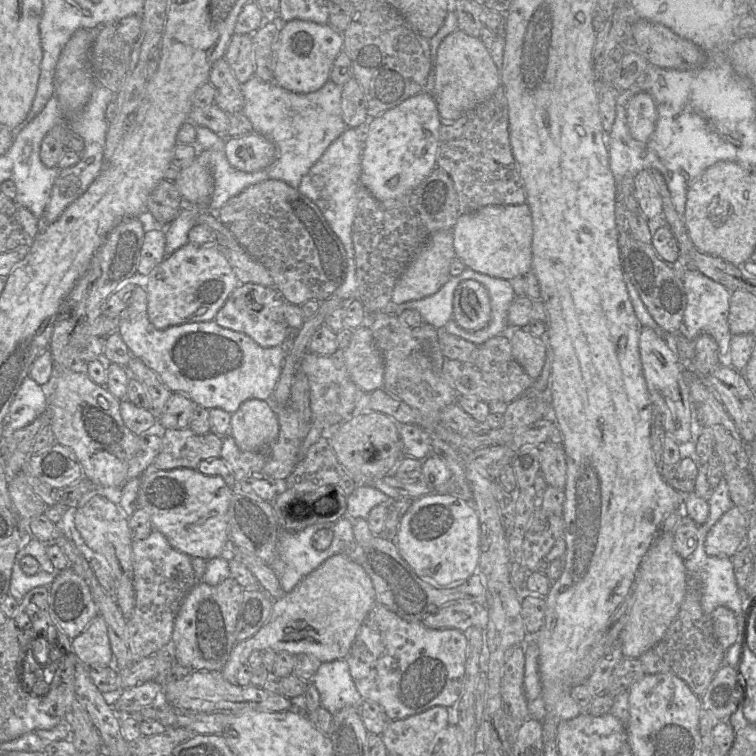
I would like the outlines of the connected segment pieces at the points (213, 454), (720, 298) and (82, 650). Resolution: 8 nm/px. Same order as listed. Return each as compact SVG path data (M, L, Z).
M190 428L162 430L162 447L152 468L197 469L203 460L220 458L222 443L223 438L212 432L198 435Z
M686 269L682 282L686 291L687 304L679 333L689 340L695 340L703 333L709 334L715 339L722 360L726 360L732 337L728 324L731 292L722 284L695 269Z
M95 616L71 645L78 661L86 666L114 666L107 625L100 616Z

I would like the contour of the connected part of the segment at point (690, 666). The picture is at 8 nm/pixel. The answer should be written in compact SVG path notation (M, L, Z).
M687 571L686 592L676 619L658 643L638 657L645 674L672 673L682 679L699 697L706 691L715 673L726 665L726 650L717 642L711 618L702 610L701 594L701 580L690 577Z

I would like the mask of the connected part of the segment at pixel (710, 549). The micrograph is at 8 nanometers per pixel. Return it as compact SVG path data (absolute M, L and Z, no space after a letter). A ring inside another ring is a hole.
M732 506L708 531L705 552L709 556L731 558L745 545L748 532L747 515L737 506Z

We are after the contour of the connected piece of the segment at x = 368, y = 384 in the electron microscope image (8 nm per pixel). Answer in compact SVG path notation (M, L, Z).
M368 325L353 331L347 348L338 352L351 380L364 392L383 388L384 361Z

